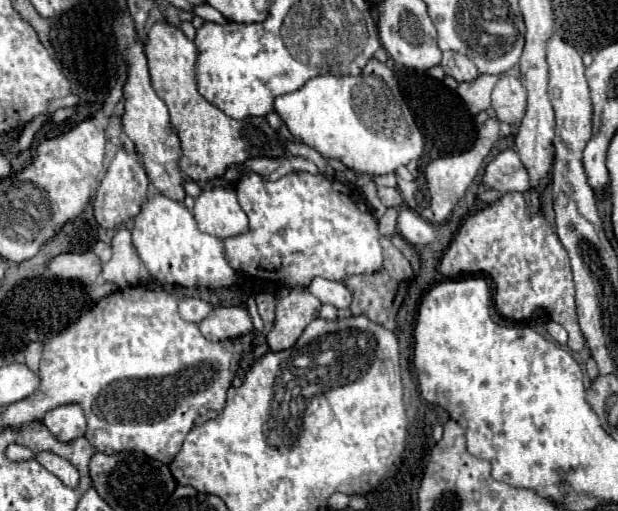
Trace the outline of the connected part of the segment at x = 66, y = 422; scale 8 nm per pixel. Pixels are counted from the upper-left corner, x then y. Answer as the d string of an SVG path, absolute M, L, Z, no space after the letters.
M75 404L57 406L49 410L43 418L43 424L51 430L51 434L55 434L59 440L65 440L65 442L83 436L87 430L83 408Z

